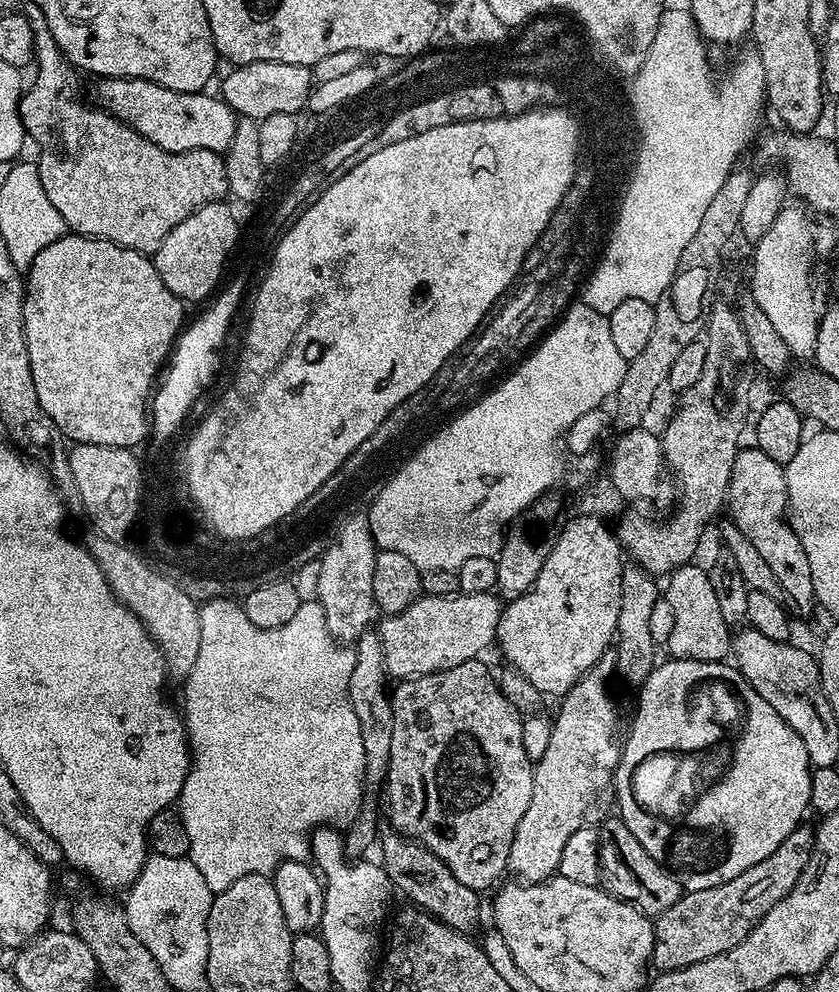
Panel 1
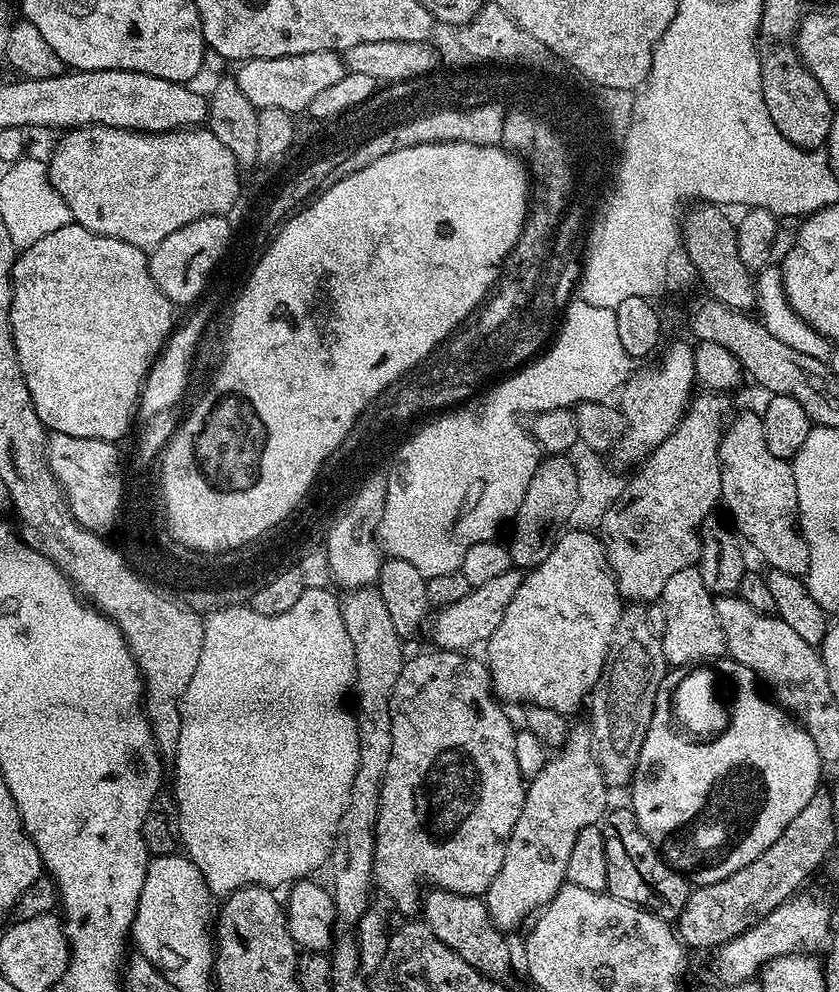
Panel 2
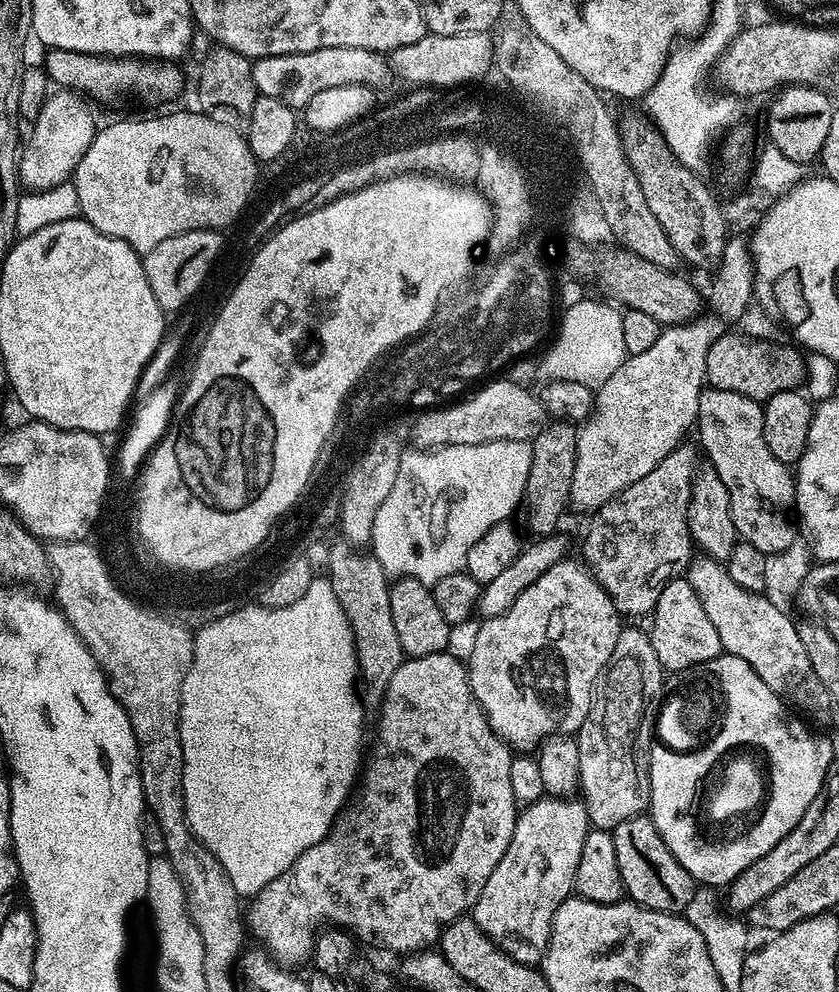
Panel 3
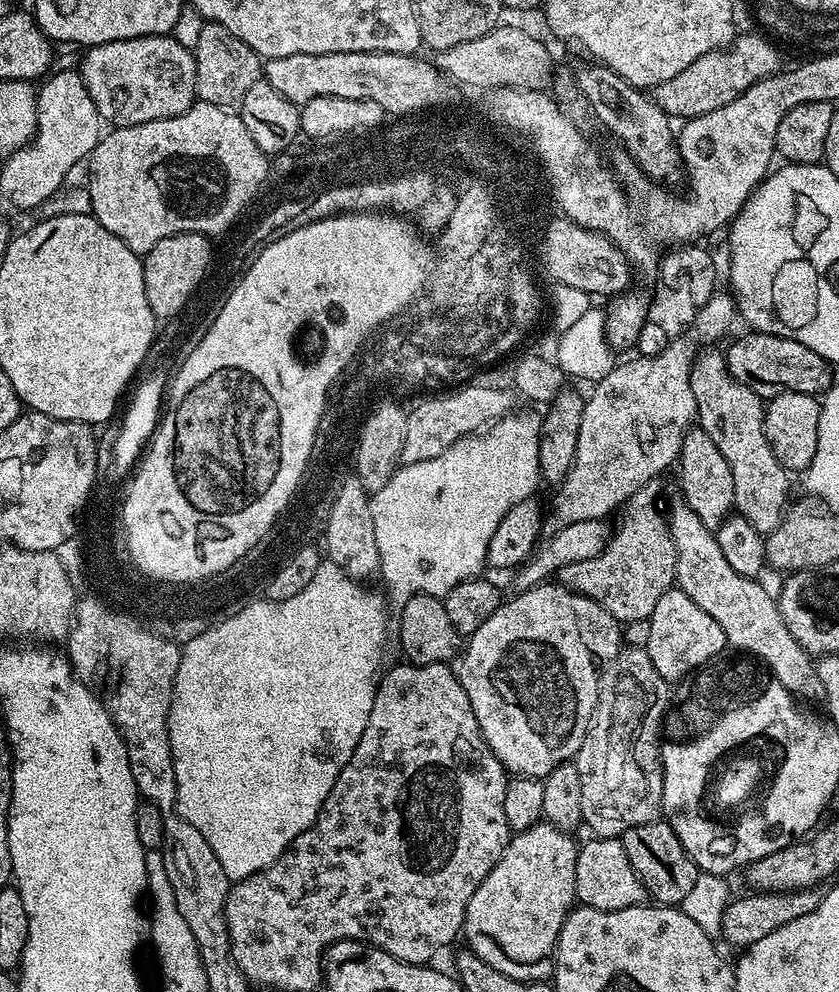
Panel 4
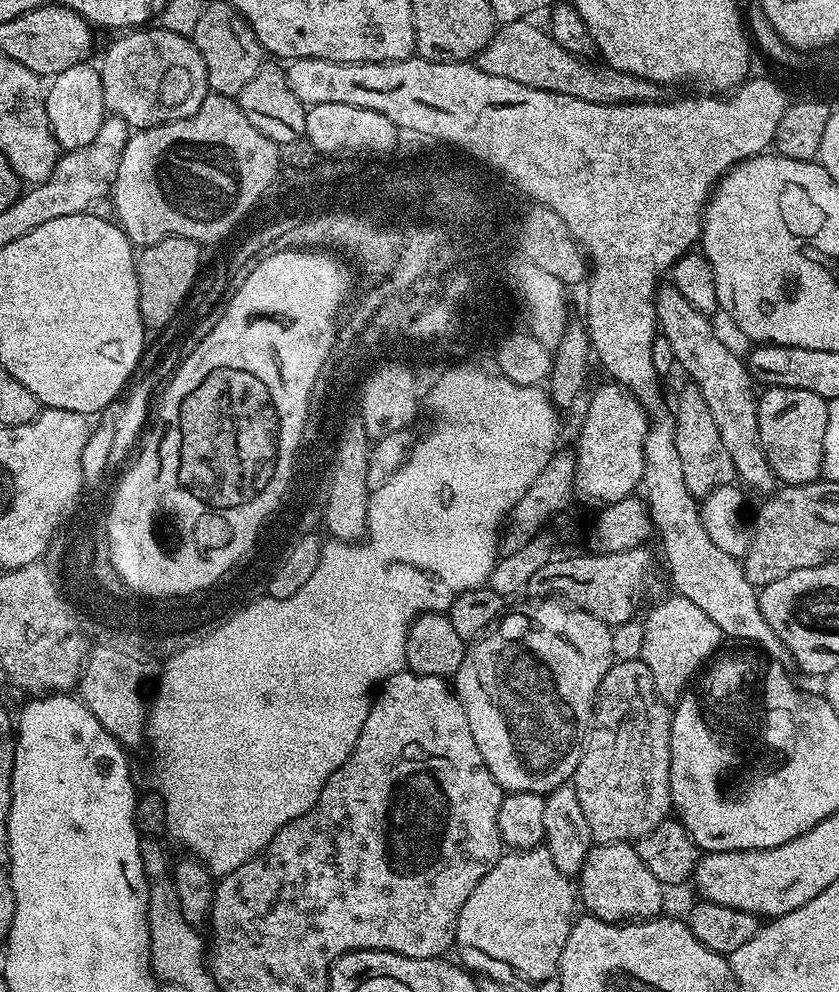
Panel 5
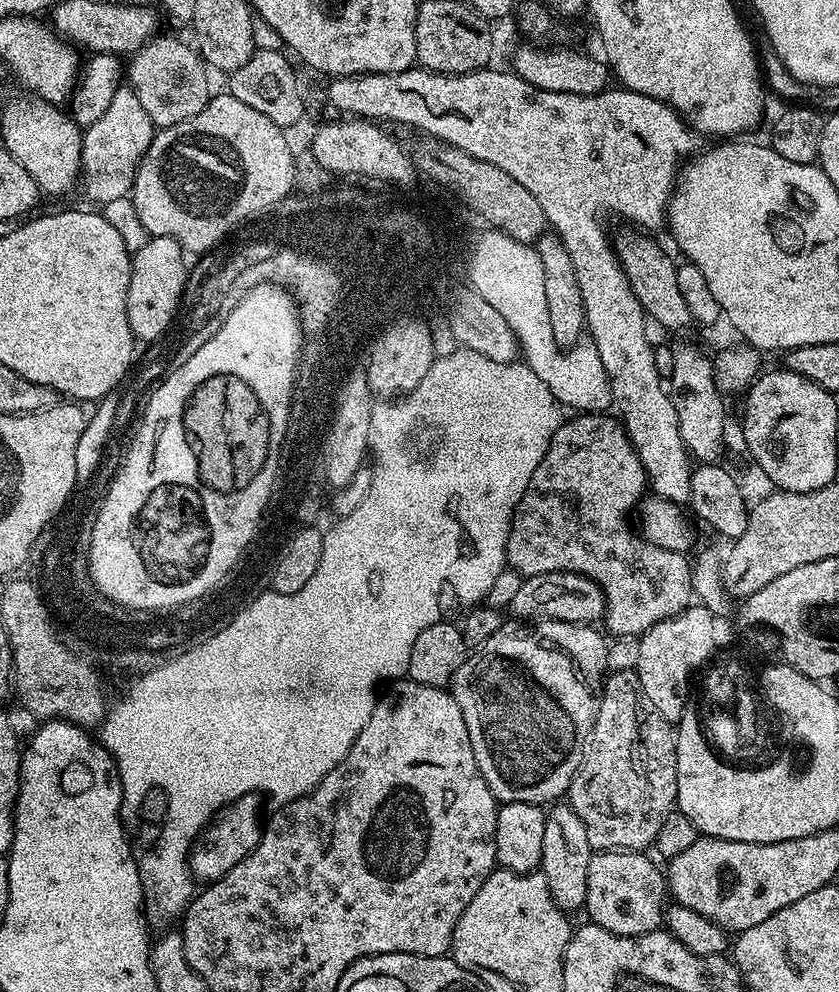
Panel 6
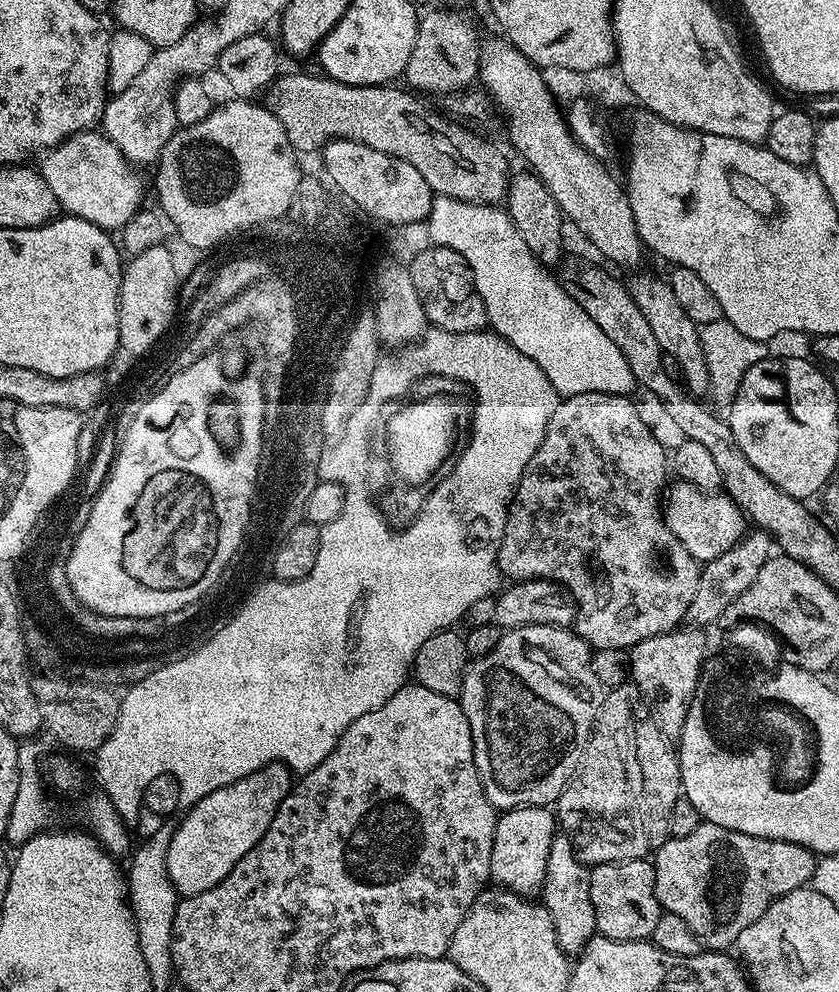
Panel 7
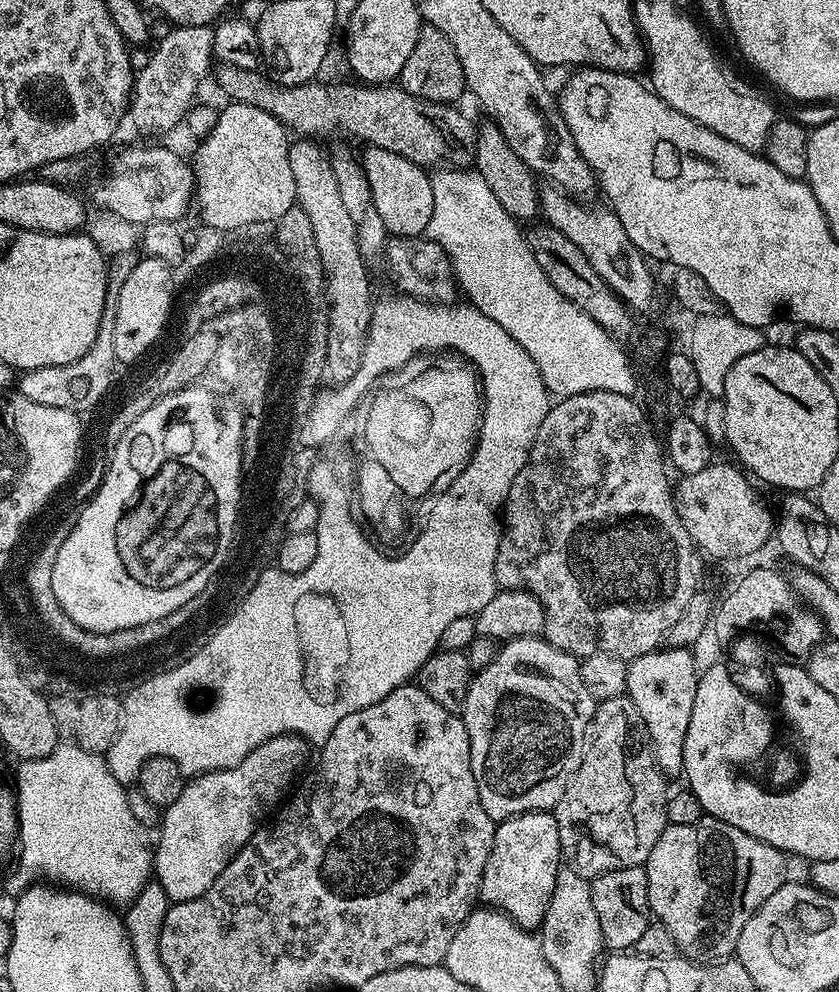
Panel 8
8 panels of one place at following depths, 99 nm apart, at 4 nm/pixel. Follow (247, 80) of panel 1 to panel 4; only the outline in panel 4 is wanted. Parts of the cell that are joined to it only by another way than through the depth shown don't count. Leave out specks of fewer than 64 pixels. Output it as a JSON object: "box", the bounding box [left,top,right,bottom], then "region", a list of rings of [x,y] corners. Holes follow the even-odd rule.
{"box":[262,52,442,118],"region":[[[351,52],[350,54],[294,54],[274,58],[262,68],[267,80],[282,98],[297,106],[310,98],[358,98],[378,102],[392,118],[410,118],[420,105],[436,101],[441,93],[442,73],[435,63],[419,60],[419,55],[385,52]]]}

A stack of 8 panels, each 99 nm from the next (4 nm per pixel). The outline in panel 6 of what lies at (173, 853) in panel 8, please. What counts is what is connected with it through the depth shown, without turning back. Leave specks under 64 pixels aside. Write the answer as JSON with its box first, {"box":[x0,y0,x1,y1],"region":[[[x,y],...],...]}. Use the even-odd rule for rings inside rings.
{"box":[186,792,262,881],"region":[[[254,792],[238,798],[233,804],[228,804],[220,809],[212,823],[200,833],[186,860],[191,875],[197,881],[221,880],[226,873],[234,870],[234,866],[238,866],[238,862],[242,862],[242,858],[246,858],[255,850],[262,831],[260,800],[261,797]]]}

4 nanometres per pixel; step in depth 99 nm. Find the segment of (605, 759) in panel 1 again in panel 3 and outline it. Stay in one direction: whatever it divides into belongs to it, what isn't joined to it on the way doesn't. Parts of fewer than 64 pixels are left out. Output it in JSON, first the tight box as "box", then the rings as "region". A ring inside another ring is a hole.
{"box":[470,795,590,965],"region":[[[545,795],[527,805],[517,815],[514,834],[510,838],[510,846],[506,846],[506,854],[502,854],[502,862],[494,866],[494,874],[482,886],[482,894],[478,894],[476,904],[470,910],[472,920],[492,939],[500,951],[523,964],[539,965],[544,959],[550,930],[552,915],[556,907],[573,895],[576,886],[578,858],[582,858],[582,846],[586,843],[586,834],[590,830],[588,811],[580,798],[557,798]]]}

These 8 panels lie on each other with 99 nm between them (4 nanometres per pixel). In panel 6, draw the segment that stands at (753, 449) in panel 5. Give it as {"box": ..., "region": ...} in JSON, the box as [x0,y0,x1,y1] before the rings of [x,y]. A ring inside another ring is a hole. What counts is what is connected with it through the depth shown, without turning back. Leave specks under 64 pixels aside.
{"box":[614,230,694,332],"region":[[[640,230],[628,231],[632,232],[624,232],[620,237],[615,237],[614,247],[630,288],[643,306],[647,319],[652,322],[657,320],[668,332],[684,332],[688,327],[693,327],[694,321],[686,306],[686,298],[682,298],[682,290],[678,287],[677,261],[672,261],[664,253],[663,246],[655,244],[648,237],[651,235]]]}

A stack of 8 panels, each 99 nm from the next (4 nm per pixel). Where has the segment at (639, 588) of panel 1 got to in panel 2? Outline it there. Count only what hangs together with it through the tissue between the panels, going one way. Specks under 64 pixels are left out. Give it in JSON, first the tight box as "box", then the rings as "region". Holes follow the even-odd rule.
{"box":[590,602,666,786],"region":[[[632,602],[621,607],[604,662],[612,664],[604,666],[595,688],[590,693],[592,752],[604,775],[605,784],[628,786],[631,785],[638,754],[642,750],[650,718],[654,714],[656,694],[664,685],[666,673],[660,637],[649,631],[643,603]]]}

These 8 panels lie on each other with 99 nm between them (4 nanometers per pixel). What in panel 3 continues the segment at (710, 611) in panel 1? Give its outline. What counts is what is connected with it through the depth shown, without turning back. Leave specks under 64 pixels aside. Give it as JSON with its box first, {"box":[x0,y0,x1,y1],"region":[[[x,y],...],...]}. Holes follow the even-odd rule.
{"box":[651,578,721,674],"region":[[[677,578],[664,587],[658,594],[654,614],[654,630],[651,634],[654,654],[658,654],[658,662],[665,673],[683,674],[688,668],[700,668],[711,662],[715,656],[721,655],[718,630],[710,623],[706,610],[698,594],[694,594],[694,586],[690,586],[687,578]]]}

